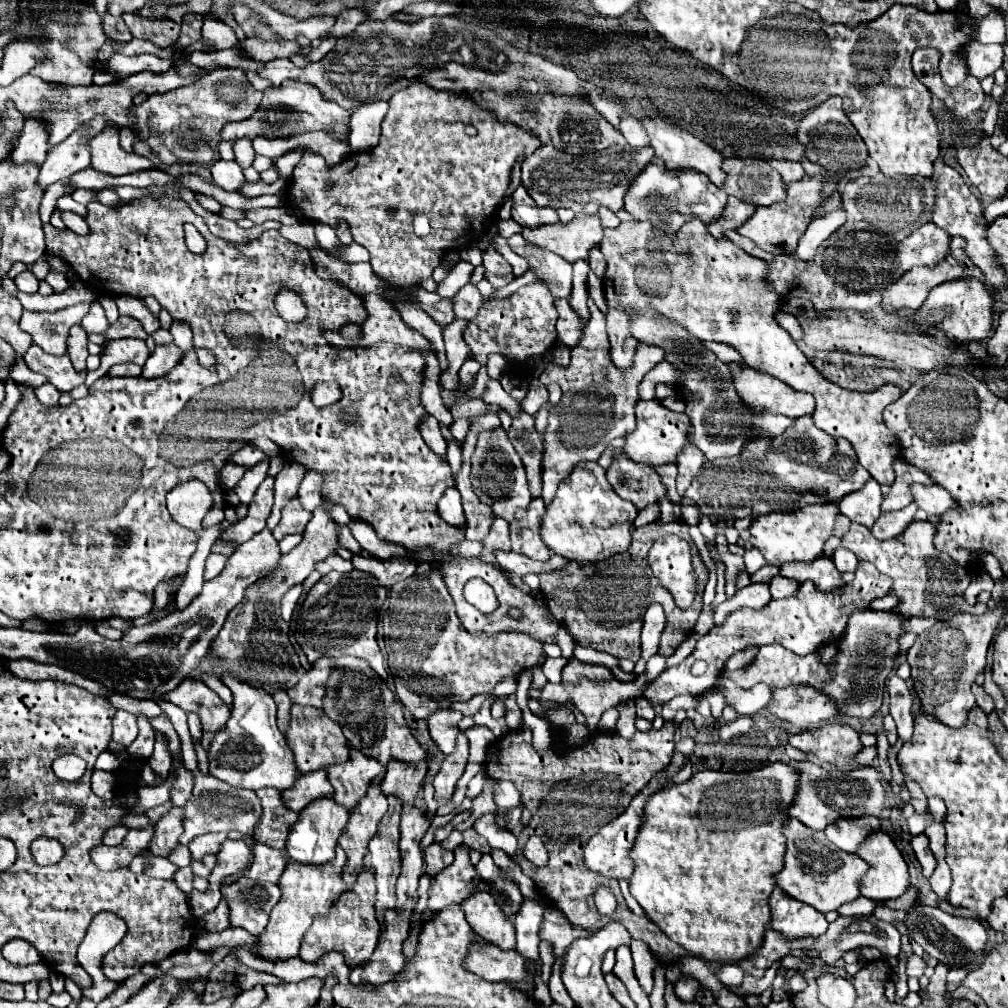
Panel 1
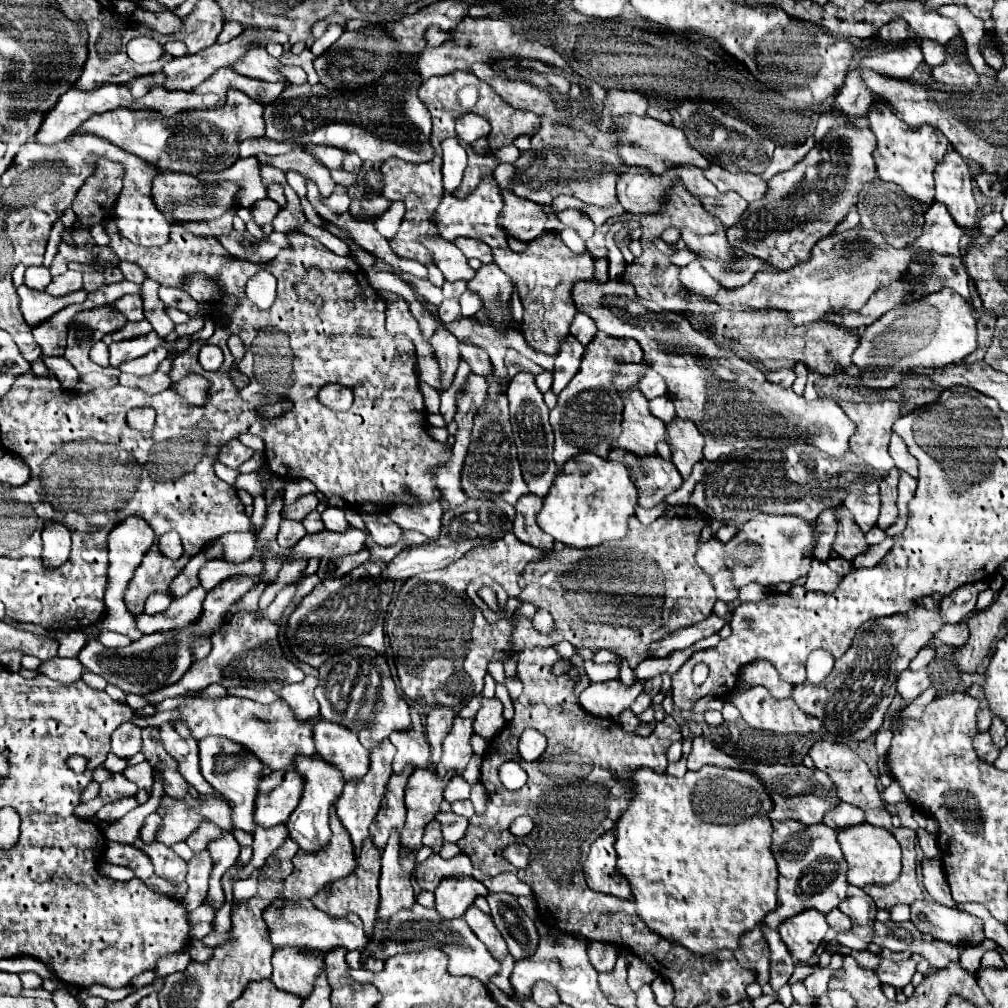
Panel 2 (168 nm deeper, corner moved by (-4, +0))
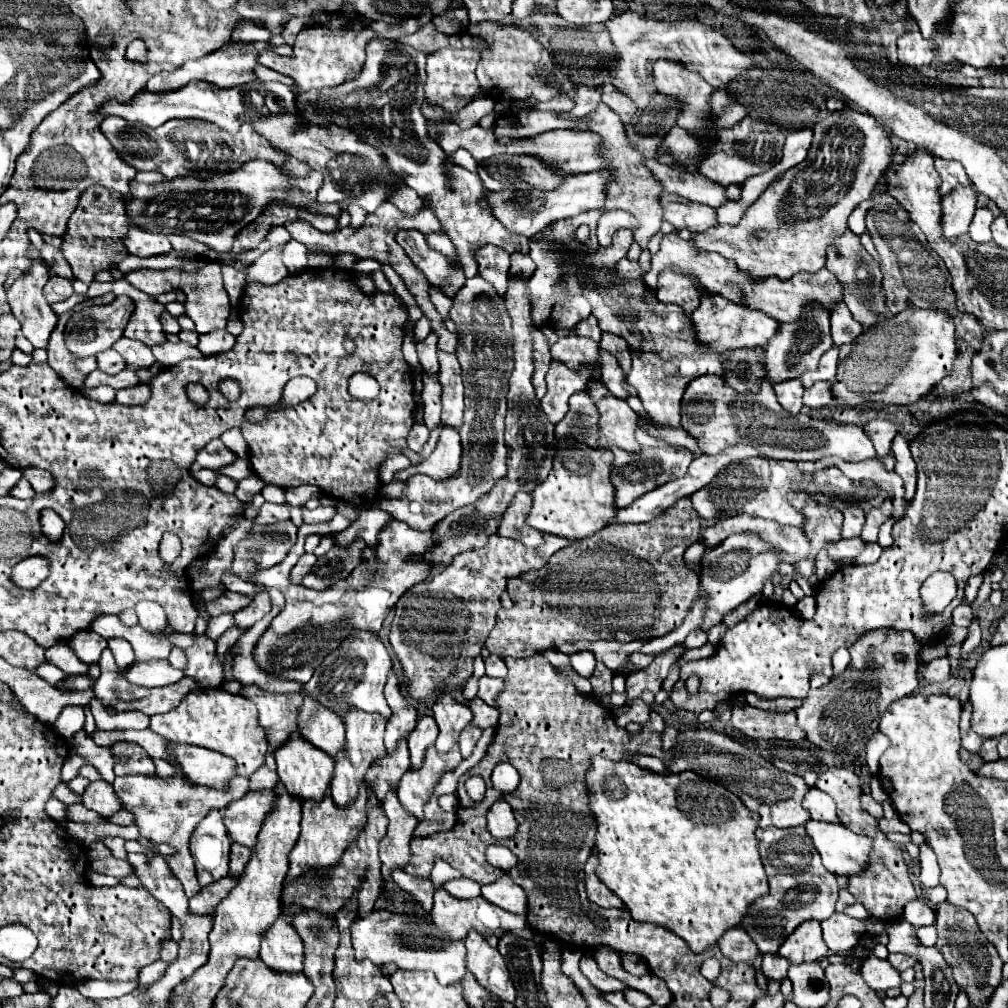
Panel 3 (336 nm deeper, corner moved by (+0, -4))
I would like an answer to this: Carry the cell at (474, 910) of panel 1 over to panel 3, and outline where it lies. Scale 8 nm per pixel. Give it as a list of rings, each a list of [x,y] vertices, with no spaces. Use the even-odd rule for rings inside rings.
[[[475,930],[465,938],[467,948],[467,968],[477,978],[477,982],[489,992],[505,998],[505,1002],[515,1000],[515,986],[511,982],[509,970],[505,966],[503,956],[487,944],[487,940]]]

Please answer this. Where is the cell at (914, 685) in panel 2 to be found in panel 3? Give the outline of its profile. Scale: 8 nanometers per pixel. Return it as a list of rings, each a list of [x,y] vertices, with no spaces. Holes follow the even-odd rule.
[[[937,658],[919,668],[919,678],[927,678],[929,682],[945,682],[951,676],[951,662],[949,658]]]

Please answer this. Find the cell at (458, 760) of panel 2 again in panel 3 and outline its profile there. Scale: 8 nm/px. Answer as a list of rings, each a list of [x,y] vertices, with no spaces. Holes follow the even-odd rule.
[[[451,694],[439,696],[433,704],[433,718],[439,724],[439,736],[435,746],[439,752],[449,752],[459,738],[459,732],[471,722],[469,706],[455,700]]]

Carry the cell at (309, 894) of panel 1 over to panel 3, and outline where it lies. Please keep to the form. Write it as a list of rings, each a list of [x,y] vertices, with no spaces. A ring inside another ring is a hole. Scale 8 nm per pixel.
[[[361,784],[361,792],[357,794],[357,800],[353,804],[347,804],[345,808],[337,808],[333,804],[333,798],[329,792],[321,800],[307,800],[303,804],[303,820],[301,820],[301,836],[291,850],[289,856],[289,872],[285,878],[285,884],[293,884],[301,874],[305,874],[311,868],[329,868],[339,862],[345,848],[355,840],[355,836],[361,832],[365,824],[365,804],[367,804],[367,790],[365,784]]]

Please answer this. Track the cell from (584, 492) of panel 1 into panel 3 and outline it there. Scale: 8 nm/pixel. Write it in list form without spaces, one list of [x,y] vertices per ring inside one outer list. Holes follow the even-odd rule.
[[[563,440],[561,452],[553,460],[549,476],[531,492],[533,506],[527,514],[527,524],[539,532],[581,540],[607,526],[617,508],[613,504],[613,484],[609,480],[613,454],[611,450],[591,448],[579,440]]]

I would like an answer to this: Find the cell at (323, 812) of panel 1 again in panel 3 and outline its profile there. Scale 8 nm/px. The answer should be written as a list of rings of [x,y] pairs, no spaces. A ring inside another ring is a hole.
[[[293,732],[293,736],[289,736],[289,740],[275,750],[275,760],[277,760],[277,774],[291,794],[295,794],[303,800],[309,800],[309,798],[321,800],[321,796],[325,794],[325,790],[329,788],[331,778],[333,778],[335,762],[329,754],[321,752],[319,748],[313,748],[313,744],[309,744],[305,738],[301,738],[299,732]]]

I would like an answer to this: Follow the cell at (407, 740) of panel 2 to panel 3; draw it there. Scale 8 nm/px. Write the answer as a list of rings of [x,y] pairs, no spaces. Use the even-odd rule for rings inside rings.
[[[395,672],[389,674],[389,680],[385,684],[385,698],[391,708],[391,716],[387,720],[385,728],[385,748],[395,750],[395,744],[399,738],[407,738],[409,732],[413,732],[417,724],[417,708],[407,702],[407,698],[401,694],[401,682],[395,676]]]

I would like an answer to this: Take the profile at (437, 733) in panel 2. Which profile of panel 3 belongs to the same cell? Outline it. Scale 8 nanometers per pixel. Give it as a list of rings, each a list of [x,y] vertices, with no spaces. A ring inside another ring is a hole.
[[[421,716],[417,722],[417,728],[409,734],[409,754],[411,754],[411,768],[421,768],[423,756],[427,746],[431,746],[437,738],[437,722],[433,716]]]

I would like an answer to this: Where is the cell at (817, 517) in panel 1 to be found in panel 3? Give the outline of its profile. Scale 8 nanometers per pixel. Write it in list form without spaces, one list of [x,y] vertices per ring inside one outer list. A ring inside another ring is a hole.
[[[733,534],[723,544],[715,546],[713,550],[705,552],[701,558],[701,572],[699,584],[707,594],[707,606],[701,630],[709,630],[711,626],[719,624],[725,614],[737,608],[741,602],[747,602],[751,596],[761,594],[767,576],[771,576],[777,568],[779,560],[769,552],[767,542],[749,534]]]

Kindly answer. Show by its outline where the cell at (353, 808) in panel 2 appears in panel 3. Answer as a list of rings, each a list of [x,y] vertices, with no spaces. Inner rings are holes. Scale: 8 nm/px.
[[[349,708],[343,714],[343,724],[345,724],[345,748],[337,752],[335,756],[335,774],[329,786],[329,792],[339,806],[347,806],[349,802],[355,800],[359,784],[365,780],[365,772],[373,764],[373,760],[385,756],[385,746],[383,746],[383,732],[385,732],[385,720],[377,714],[367,714],[357,708]]]

